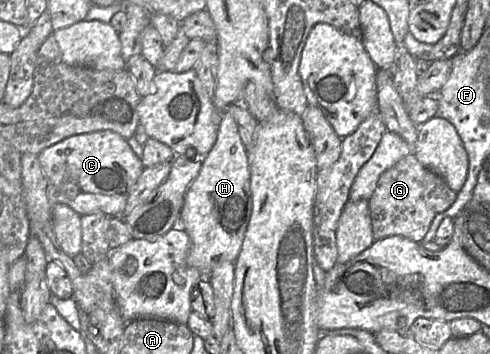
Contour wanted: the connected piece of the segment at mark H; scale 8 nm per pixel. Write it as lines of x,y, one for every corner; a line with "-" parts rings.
222,112
215,145
204,158
201,170
190,185
180,216
184,230
191,240
187,258
190,266
206,276
218,260
237,260
244,241
252,211
248,151
240,137
232,115

